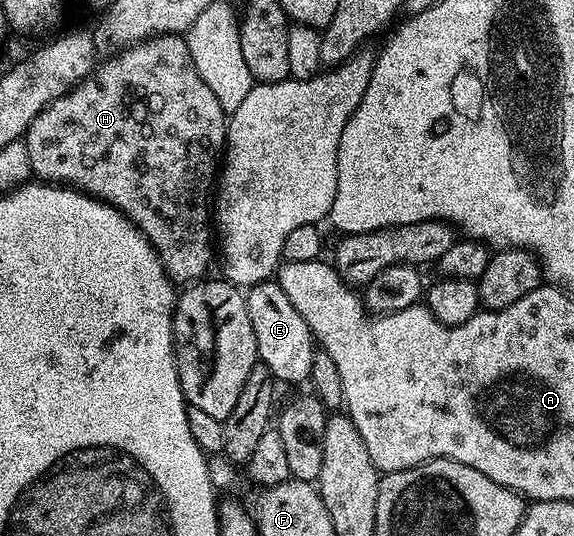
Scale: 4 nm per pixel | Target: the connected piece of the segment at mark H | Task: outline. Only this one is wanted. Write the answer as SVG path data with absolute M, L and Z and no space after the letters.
M182 35L148 36L146 40L122 49L118 54L104 59L87 79L80 81L70 92L59 96L27 127L25 143L29 150L31 171L40 181L78 188L79 191L94 196L96 200L104 200L124 216L127 216L145 234L145 238L155 247L163 269L172 282L199 282L208 275L207 267L211 264L211 244L213 248L213 208L209 201L213 196L213 185L217 180L217 169L225 155L227 146L228 113L223 111L221 102L217 102L217 94L205 86L201 74L193 66L193 58L189 54L189 46Z

